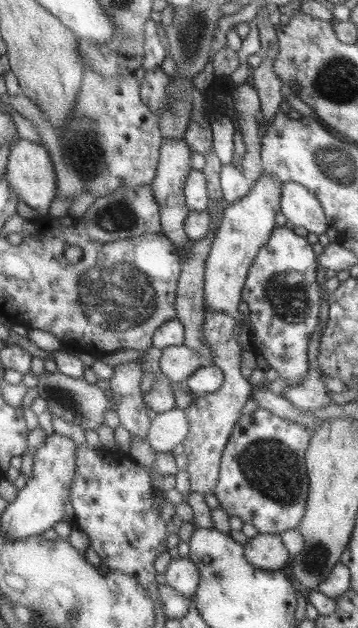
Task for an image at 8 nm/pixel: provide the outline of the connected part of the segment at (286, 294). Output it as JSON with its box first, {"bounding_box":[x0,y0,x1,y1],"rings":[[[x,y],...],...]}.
{"bounding_box":[242,221,319,385],"rings":[[[279,221],[271,231],[267,243],[257,252],[246,275],[242,301],[247,304],[249,326],[255,338],[255,350],[263,357],[269,368],[273,368],[283,380],[289,380],[290,385],[299,383],[308,371],[307,344],[311,334],[318,324],[317,310],[319,310],[319,293],[316,284],[316,270],[318,269],[315,252],[312,245],[303,236],[293,233],[291,227]]]}

